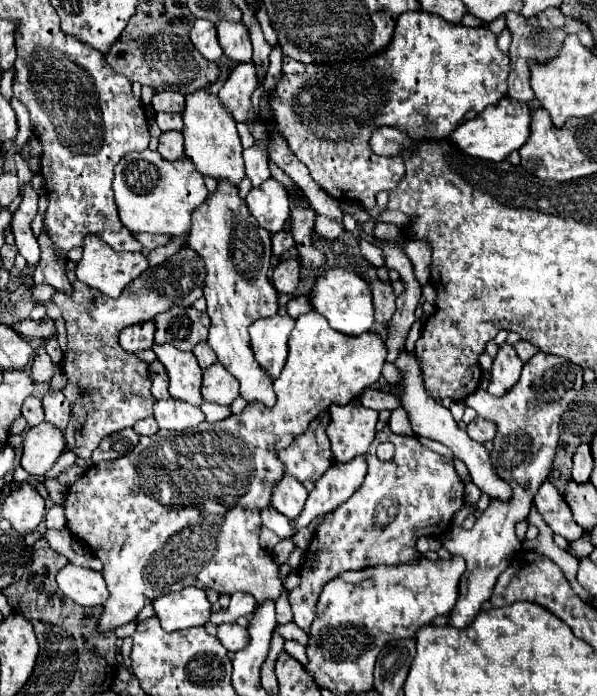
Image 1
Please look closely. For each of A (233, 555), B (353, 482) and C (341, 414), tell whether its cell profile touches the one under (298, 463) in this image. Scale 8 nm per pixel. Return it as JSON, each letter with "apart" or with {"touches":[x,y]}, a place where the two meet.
{"A":{"touches":[291,444]},"B":{"touches":[325,472]},"C":{"touches":[329,443]}}

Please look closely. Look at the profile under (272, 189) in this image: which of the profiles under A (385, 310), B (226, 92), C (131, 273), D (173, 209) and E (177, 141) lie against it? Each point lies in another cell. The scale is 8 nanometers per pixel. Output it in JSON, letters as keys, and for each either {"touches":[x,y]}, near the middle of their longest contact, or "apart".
{"A":"apart","B":"apart","C":"apart","D":"apart","E":"apart"}

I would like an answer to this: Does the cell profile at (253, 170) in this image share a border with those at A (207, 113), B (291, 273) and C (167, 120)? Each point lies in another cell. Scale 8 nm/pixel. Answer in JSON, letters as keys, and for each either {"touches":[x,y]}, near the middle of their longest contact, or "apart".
{"A":{"touches":[244,163]},"B":"apart","C":"apart"}

